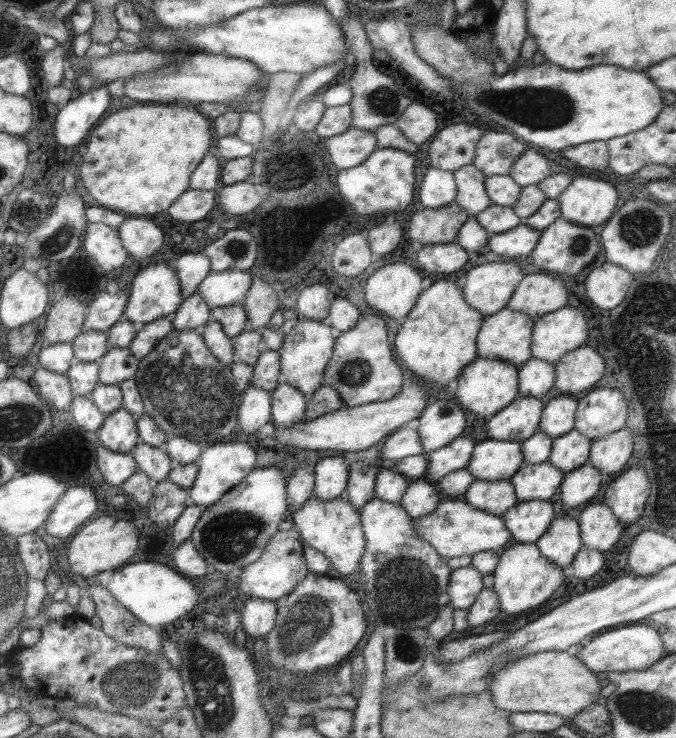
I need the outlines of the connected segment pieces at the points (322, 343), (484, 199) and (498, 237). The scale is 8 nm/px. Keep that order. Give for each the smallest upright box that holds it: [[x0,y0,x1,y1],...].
[[278,318,335,401],[453,164,493,216],[488,222,541,260]]

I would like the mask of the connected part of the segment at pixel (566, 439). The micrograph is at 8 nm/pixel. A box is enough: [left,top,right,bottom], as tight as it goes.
[549,428,591,472]

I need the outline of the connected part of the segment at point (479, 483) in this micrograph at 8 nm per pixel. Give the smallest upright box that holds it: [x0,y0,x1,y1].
[464,478,518,516]

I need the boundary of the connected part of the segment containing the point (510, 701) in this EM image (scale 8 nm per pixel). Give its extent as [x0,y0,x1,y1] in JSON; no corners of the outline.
[489,652,606,720]

